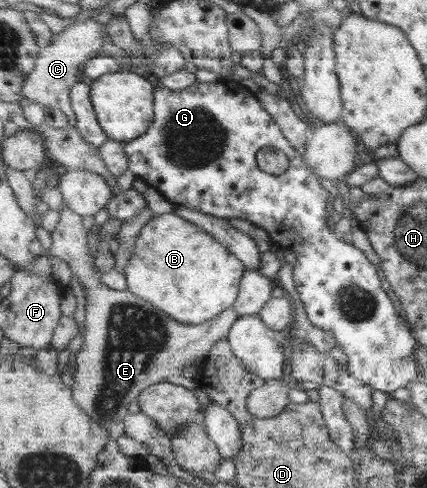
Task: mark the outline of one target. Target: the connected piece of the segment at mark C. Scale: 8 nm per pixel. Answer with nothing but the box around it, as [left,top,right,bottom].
[21,18,108,126]

